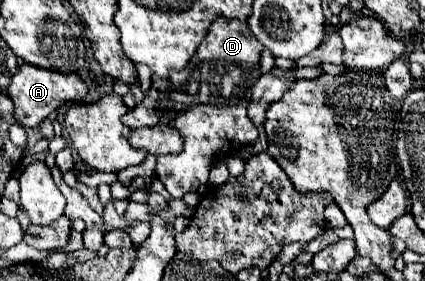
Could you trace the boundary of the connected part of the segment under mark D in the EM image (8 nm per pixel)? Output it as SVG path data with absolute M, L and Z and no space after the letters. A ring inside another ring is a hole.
M216 18L186 68L170 74L170 78L152 76L152 86L144 94L144 100L122 116L122 122L130 128L166 124L180 132L184 140L182 152L176 156L162 156L156 164L156 176L162 180L172 198L196 192L200 184L208 182L208 172L220 154L236 152L236 148L252 144L258 138L258 130L246 114L246 104L252 84L260 78L260 54L262 44L248 30L246 22L236 18ZM194 80L204 82L202 86L208 90L208 100L190 102L190 84Z

